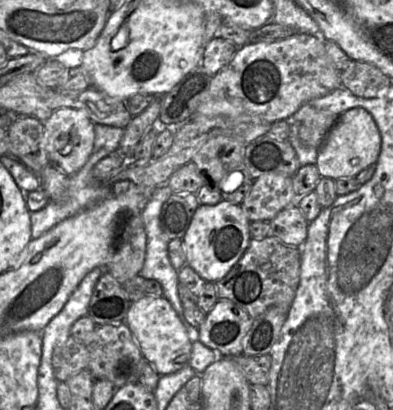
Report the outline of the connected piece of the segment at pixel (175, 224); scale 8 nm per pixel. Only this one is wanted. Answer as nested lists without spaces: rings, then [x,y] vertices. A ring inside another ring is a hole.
[[[173,194],[168,198],[160,213],[160,227],[169,241],[184,237],[199,205],[196,194]]]

